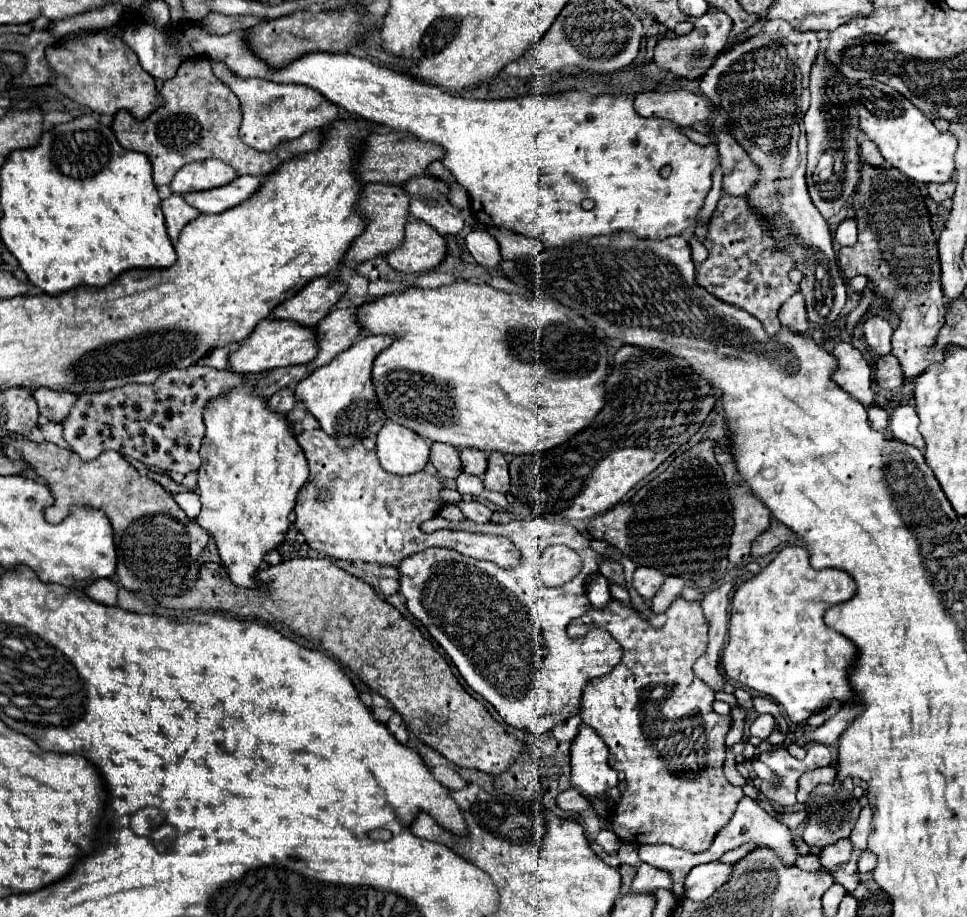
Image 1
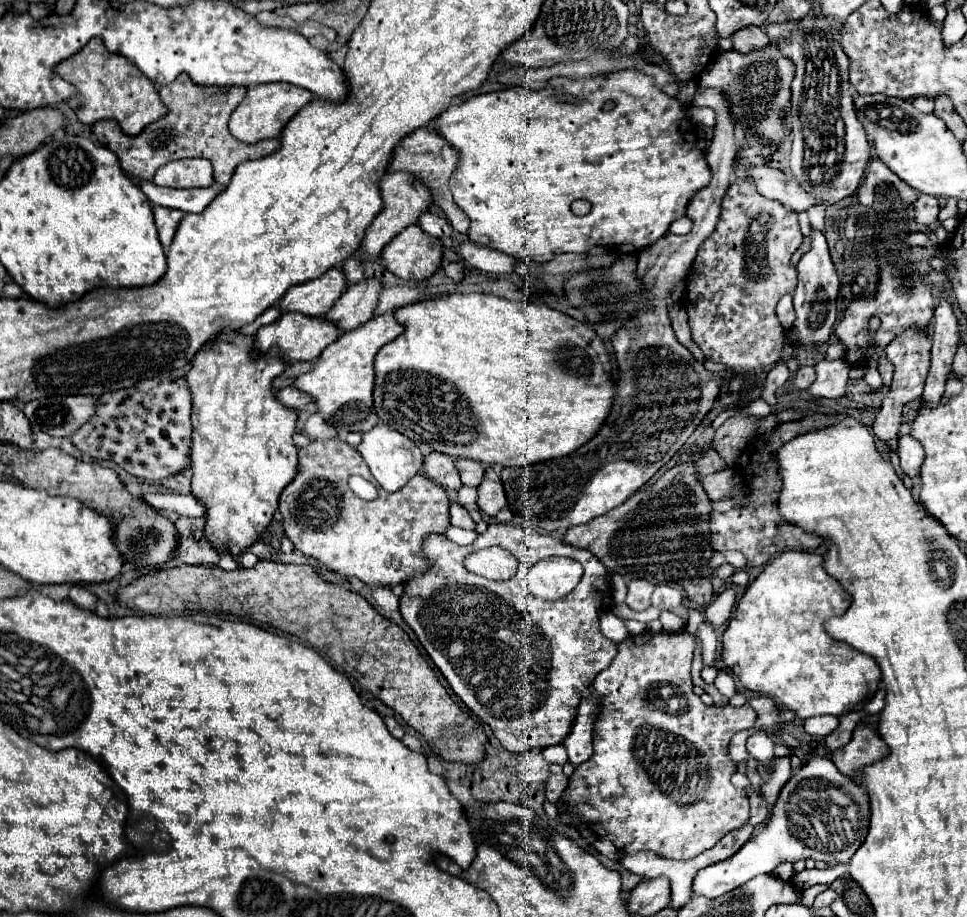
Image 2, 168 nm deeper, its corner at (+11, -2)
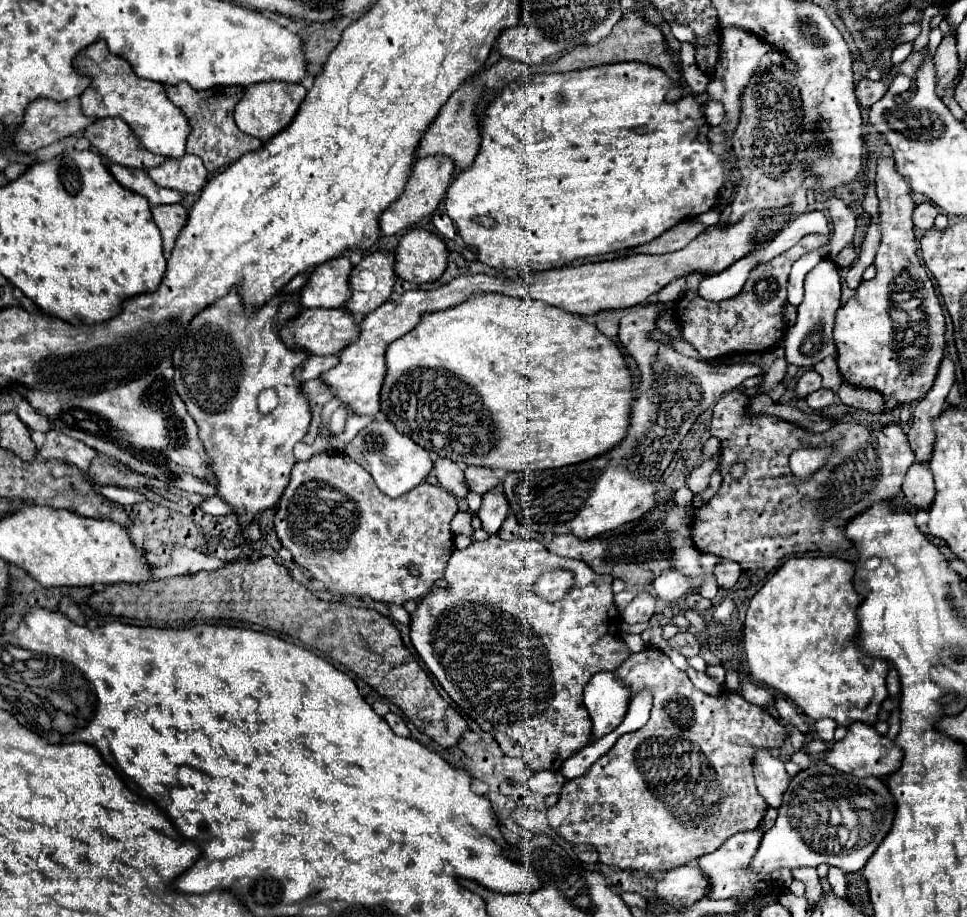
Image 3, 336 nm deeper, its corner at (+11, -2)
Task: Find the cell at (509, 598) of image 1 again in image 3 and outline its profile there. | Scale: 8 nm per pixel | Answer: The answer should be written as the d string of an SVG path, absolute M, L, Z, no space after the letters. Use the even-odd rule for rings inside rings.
M493 534L483 542L477 542L477 540L471 542L465 550L455 550L447 562L447 568L443 572L443 580L447 580L449 586L447 588L433 586L433 590L427 596L417 600L417 610L411 614L411 624L409 624L411 642L413 642L415 650L419 652L421 660L433 672L433 676L441 682L445 692L457 702L457 706L463 708L463 712L469 718L473 718L485 732L493 732L493 738L497 740L497 744L505 756L523 758L527 762L527 766L535 772L561 768L561 764L565 762L565 758L569 758L569 754L575 754L581 746L589 744L589 716L585 714L585 706L581 706L581 694L583 694L585 684L597 672L615 670L631 654L629 648L617 638L617 634L619 634L619 612L617 612L615 602L613 602L613 590L611 590L613 578L609 574L593 572L585 562L579 562L575 558L561 558L557 554L551 554L537 540L525 540L525 538L503 540L497 534ZM553 566L565 566L565 570L573 570L573 574L577 576L577 586L573 588L573 594L569 594L569 598L561 598L561 602L549 604L549 602L537 598L537 594L533 590L533 582L537 582L537 574L541 574L541 570L551 570Z

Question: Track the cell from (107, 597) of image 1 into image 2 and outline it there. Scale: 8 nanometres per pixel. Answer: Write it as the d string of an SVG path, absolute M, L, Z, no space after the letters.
M73 586L73 588L71 588L69 600L71 600L75 606L79 606L79 608L83 608L83 610L89 610L89 612L93 612L93 610L95 610L95 604L97 604L97 598L95 598L89 590L85 590L85 588L81 588L81 586Z

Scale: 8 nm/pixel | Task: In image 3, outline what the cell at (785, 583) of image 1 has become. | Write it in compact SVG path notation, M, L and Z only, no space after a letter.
M789 558L751 598L741 630L741 646L747 656L751 680L791 698L809 718L833 718L841 726L849 726L855 721L877 722L881 703L888 698L885 676L889 664L885 660L865 656L853 644L853 636L857 632L855 608L861 604L861 596L855 596L851 576L853 564L839 558Z

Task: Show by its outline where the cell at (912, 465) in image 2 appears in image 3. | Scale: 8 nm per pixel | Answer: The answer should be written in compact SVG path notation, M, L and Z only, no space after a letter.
M913 462L903 480L903 494L915 508L927 508L933 502L933 474L927 462Z

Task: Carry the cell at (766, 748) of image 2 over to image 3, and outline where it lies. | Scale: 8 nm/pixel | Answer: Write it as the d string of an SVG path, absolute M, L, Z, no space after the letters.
M757 748L757 752L753 752L753 774L759 794L769 806L777 808L781 804L781 794L789 784L785 762L771 750Z

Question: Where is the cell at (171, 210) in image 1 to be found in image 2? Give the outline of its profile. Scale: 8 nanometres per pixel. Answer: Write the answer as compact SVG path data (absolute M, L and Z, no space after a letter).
M155 206L153 208L153 216L155 216L155 224L157 224L161 246L167 250L171 240L173 240L173 236L175 236L175 230L177 230L181 218L185 216L185 212L163 208L163 206Z

